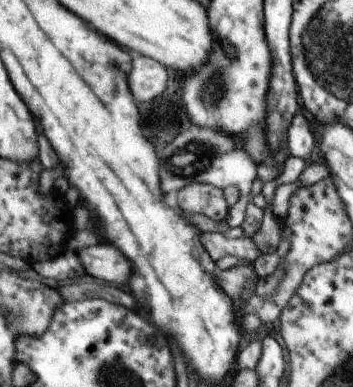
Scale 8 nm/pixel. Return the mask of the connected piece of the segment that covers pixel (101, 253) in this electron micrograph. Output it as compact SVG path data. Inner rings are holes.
M93 245L75 251L87 276L105 283L123 283L129 275L129 261L111 245Z

